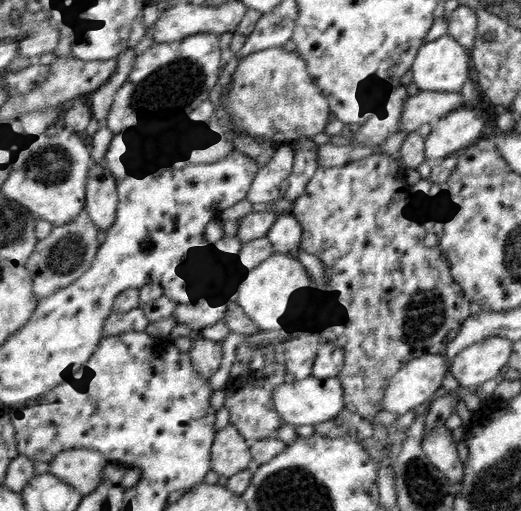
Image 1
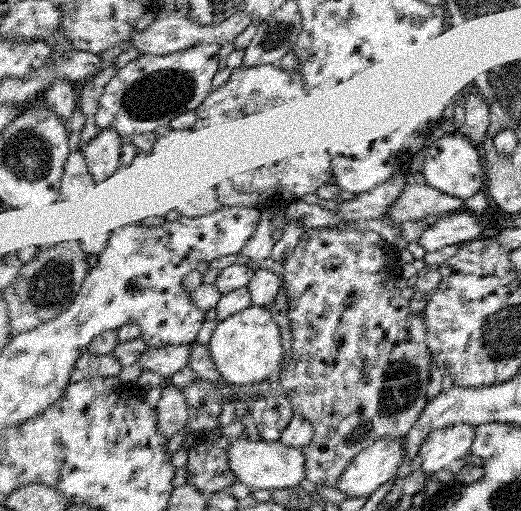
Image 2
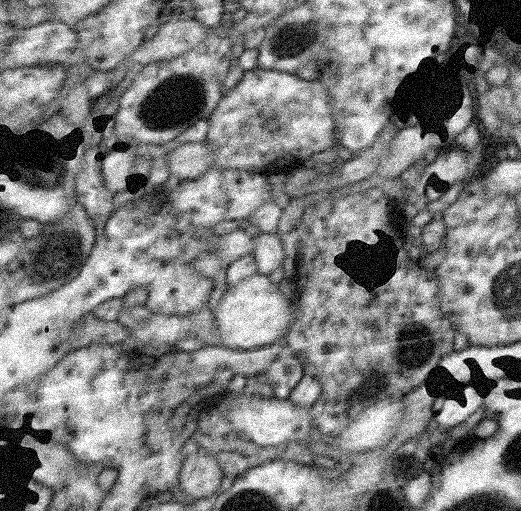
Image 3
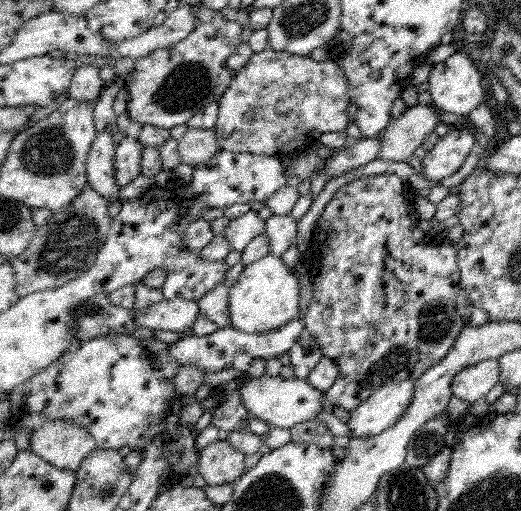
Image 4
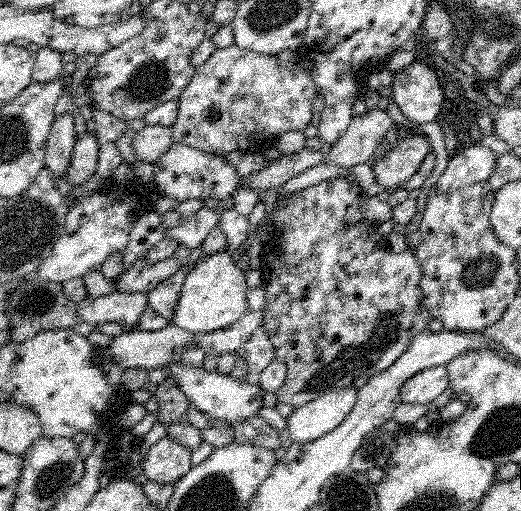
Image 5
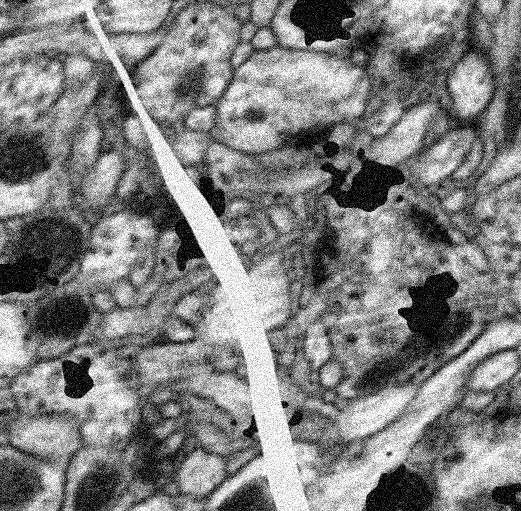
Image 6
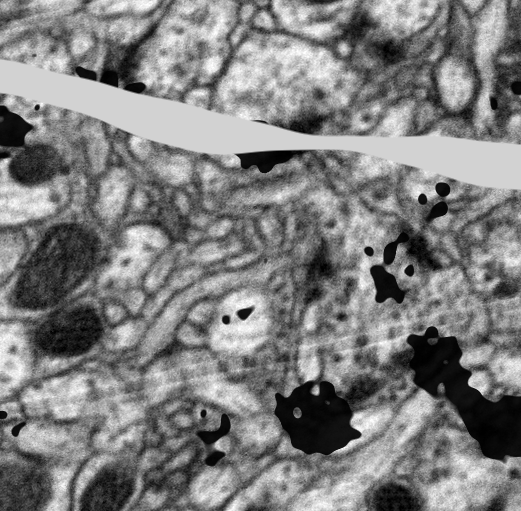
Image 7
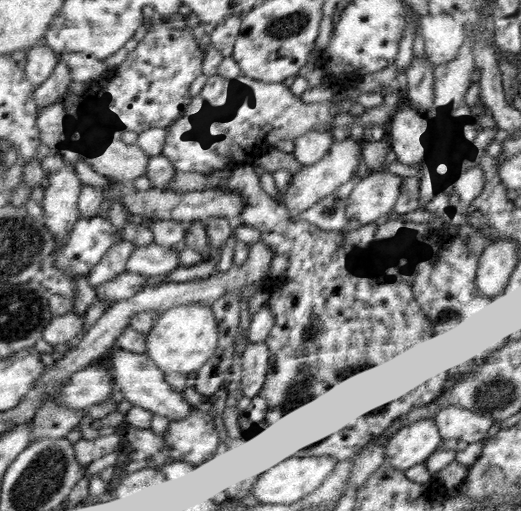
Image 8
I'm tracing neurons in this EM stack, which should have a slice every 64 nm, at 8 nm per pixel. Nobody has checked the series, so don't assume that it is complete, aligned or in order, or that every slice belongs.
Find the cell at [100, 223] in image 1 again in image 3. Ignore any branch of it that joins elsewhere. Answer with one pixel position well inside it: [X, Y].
[90, 193]

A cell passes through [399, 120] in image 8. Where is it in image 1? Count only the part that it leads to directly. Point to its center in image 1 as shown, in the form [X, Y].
[443, 65]

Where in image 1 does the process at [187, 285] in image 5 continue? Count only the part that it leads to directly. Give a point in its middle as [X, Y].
[276, 294]

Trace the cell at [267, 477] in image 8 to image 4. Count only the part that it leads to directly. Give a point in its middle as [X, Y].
[384, 410]

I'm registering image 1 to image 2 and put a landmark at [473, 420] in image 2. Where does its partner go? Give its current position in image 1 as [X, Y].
[503, 338]

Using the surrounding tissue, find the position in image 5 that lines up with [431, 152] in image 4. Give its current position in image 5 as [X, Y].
[391, 157]

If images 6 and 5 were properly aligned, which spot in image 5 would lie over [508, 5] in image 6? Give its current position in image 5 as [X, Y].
[454, 19]

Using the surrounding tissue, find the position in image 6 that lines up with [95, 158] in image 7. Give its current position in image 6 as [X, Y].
[81, 149]

